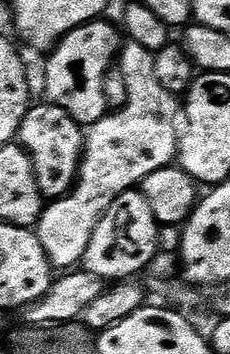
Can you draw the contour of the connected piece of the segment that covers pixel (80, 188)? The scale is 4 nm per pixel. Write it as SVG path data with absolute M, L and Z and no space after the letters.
M127 41L123 45L117 59L117 69L121 70L124 76L124 84L128 88L128 96L126 97L126 105L115 109L113 112L107 113L106 117L102 118L93 126L85 131L86 149L82 152L82 167L78 170L78 180L74 183L74 189L69 194L65 194L62 198L55 198L43 209L42 219L39 220L36 227L36 233L40 244L44 248L44 252L48 256L51 267L59 268L58 266L66 266L62 268L74 268L81 263L84 252L88 248L88 240L92 240L92 232L96 228L96 224L102 219L102 213L105 212L116 201L119 196L126 190L132 190L141 187L142 181L150 176L152 172L156 172L160 168L171 165L178 157L178 139L180 137L180 102L179 99L172 93L168 92L168 88L164 88L164 84L160 84L160 80L156 77L156 64L154 63L154 54L148 48L140 48L140 44Z

